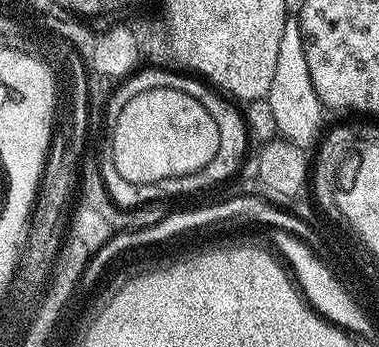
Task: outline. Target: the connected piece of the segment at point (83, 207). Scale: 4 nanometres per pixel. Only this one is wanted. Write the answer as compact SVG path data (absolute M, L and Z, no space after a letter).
M90 163L81 164L80 177L82 173L82 196L72 207L70 217L70 228L61 236L62 248L59 246L56 251L56 262L58 262L58 283L54 284L54 295L50 295L50 303L58 303L66 291L76 291L79 286L82 274L86 272L86 266L92 261L96 253L112 237L116 237L125 231L139 231L148 229L156 225L168 214L165 202L155 201L146 203L143 207L136 207L133 211L125 211L123 207L118 207L108 197L104 189L101 170L96 169Z

